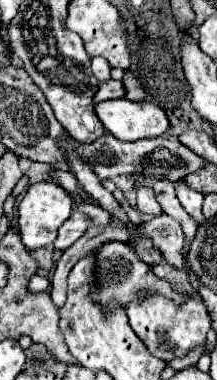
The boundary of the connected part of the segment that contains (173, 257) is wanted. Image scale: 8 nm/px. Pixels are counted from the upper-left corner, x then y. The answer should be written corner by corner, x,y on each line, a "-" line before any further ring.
162,214
158,218
138,224
138,228
142,228
142,232
146,232
146,236
154,240
154,244
158,244
162,256
166,256
170,264
174,264
176,268
182,268
182,272
192,272
184,262
184,254
182,254
184,234
182,234
180,224
174,218

